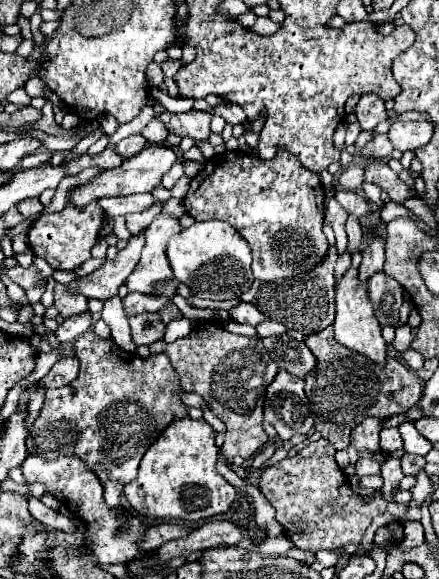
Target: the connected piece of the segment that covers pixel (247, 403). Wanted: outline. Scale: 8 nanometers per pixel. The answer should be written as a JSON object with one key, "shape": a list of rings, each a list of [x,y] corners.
{"shape":[[[217,323],[195,325],[186,338],[178,338],[170,344],[158,340],[150,344],[150,354],[166,354],[180,376],[182,390],[200,394],[210,410],[226,424],[226,440],[220,446],[216,468],[228,480],[234,456],[250,458],[268,442],[268,434],[262,428],[262,404],[268,384],[278,374],[278,366],[266,356],[262,340],[238,336],[224,328],[214,328],[214,324]]]}

